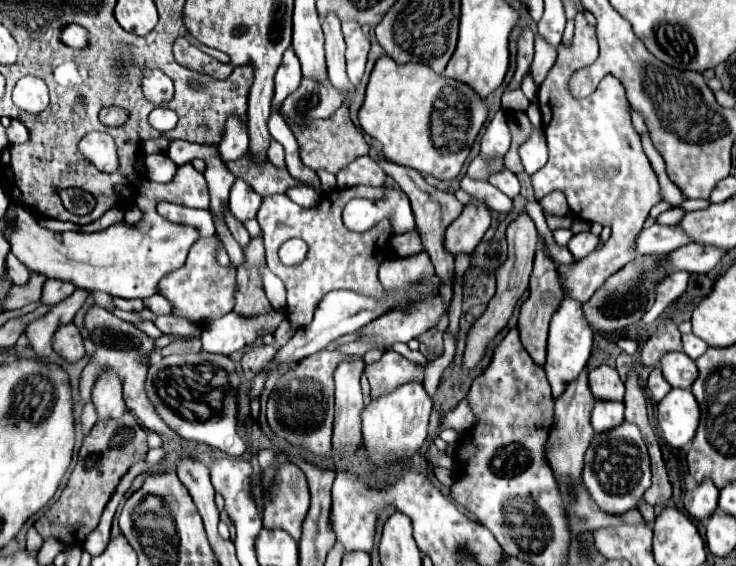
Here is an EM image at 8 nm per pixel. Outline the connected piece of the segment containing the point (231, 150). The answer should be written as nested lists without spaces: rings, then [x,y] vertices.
[[[231,116],[227,120],[225,138],[219,144],[219,156],[223,162],[233,162],[243,158],[249,150],[249,136],[247,136],[247,124],[241,122],[237,116]]]

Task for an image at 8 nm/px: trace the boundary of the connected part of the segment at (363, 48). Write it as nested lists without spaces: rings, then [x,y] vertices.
[[[355,20],[343,22],[343,36],[347,42],[347,76],[353,84],[359,84],[367,62],[369,40]]]

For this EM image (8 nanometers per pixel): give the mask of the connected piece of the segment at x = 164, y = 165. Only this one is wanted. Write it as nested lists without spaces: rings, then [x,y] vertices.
[[[165,152],[145,156],[145,168],[147,168],[147,178],[149,180],[173,178],[175,172],[177,172],[177,164]]]

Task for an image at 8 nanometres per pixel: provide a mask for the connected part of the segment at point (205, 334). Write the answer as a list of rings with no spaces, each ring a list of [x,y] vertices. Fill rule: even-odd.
[[[271,310],[269,314],[257,314],[253,318],[245,318],[237,312],[229,312],[217,322],[211,322],[201,332],[203,350],[211,354],[231,354],[245,346],[257,342],[257,338],[265,332],[275,332],[281,320],[285,318],[283,312]]]

